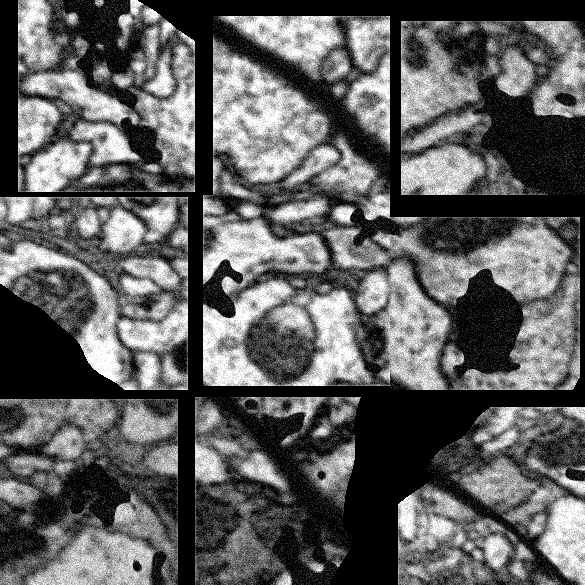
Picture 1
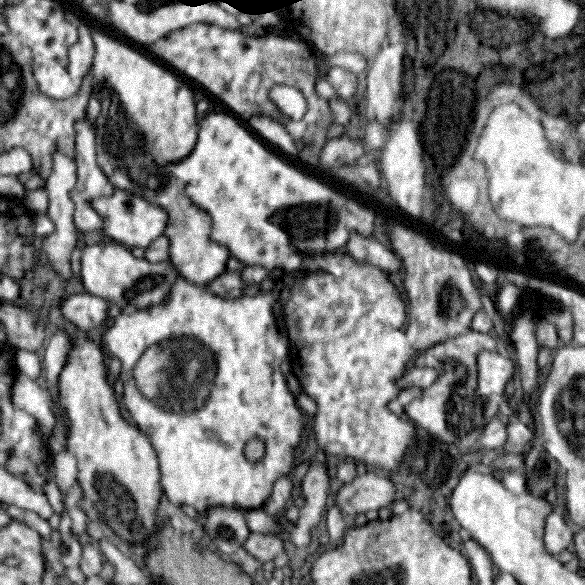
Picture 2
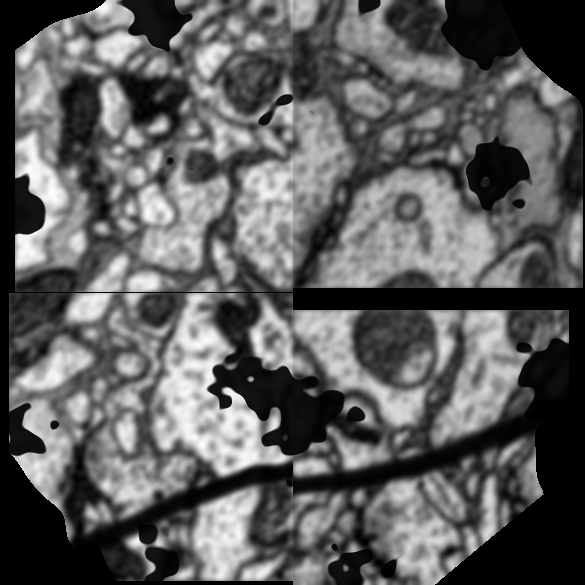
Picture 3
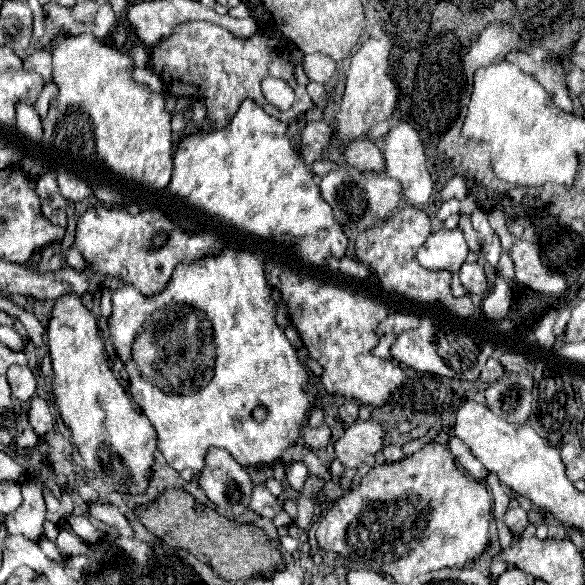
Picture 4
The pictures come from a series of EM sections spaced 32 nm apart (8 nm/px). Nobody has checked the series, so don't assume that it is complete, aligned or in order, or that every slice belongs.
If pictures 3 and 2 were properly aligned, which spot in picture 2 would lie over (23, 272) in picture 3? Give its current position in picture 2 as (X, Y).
(479, 131)

